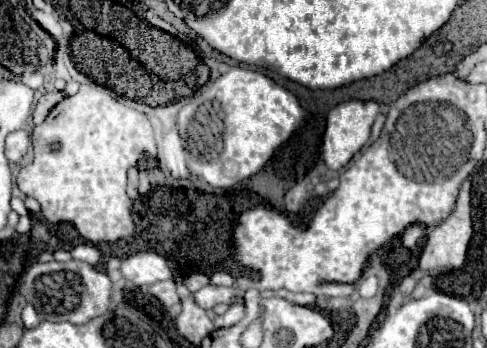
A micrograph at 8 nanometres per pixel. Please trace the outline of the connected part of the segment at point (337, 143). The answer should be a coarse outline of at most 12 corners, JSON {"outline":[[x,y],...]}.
{"outline":[[374,100],[334,106],[322,158],[340,170],[368,142]]}

